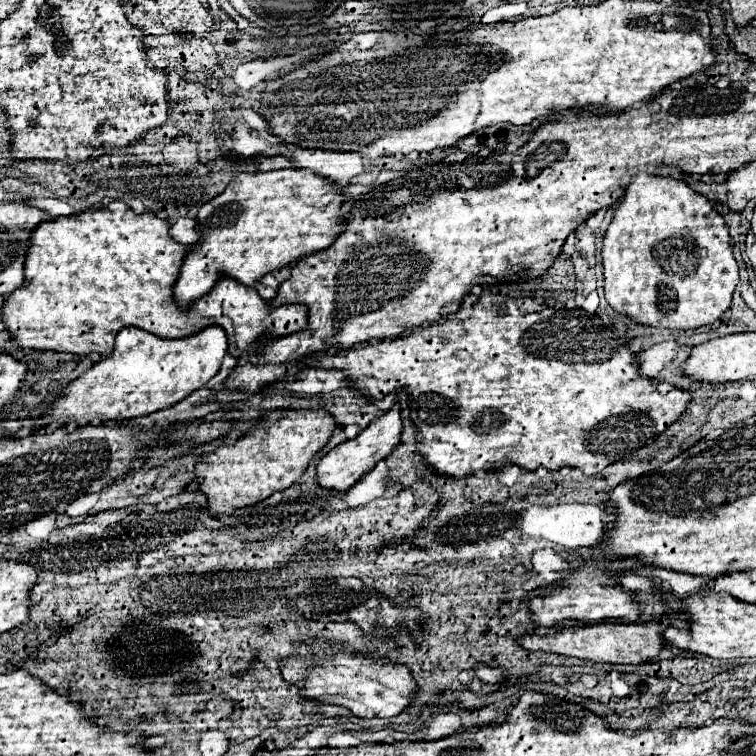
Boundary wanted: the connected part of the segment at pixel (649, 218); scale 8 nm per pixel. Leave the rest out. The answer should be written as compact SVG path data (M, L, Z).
M639 174L627 186L625 198L617 204L613 222L603 242L603 276L605 300L609 306L635 320L637 324L669 330L695 330L713 324L729 306L733 290L739 282L737 262L729 244L729 228L713 204L693 192L685 182L671 176Z

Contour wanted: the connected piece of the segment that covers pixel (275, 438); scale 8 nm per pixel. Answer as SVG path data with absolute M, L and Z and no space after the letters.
M271 410L233 446L205 452L195 464L195 474L199 490L207 496L211 516L255 506L273 492L293 486L307 470L311 458L329 442L333 430L335 420L325 410Z

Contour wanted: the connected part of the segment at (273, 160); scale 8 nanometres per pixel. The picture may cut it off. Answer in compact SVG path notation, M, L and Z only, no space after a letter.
M269 156L269 158L263 158L259 162L259 170L261 168L293 168L293 164L285 156Z

